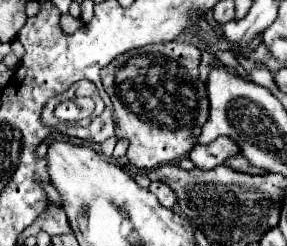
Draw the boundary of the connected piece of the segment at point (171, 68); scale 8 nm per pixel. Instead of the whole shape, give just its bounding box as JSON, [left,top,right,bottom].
[102,41,208,169]

